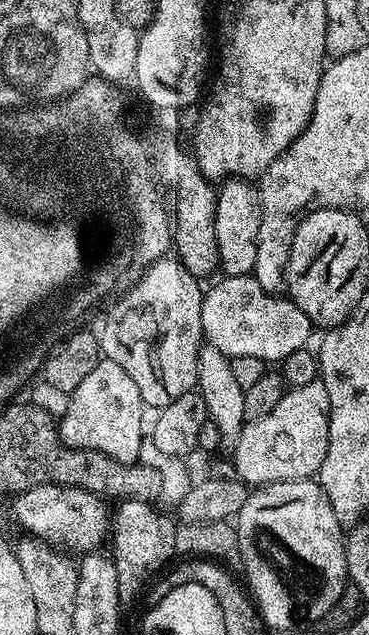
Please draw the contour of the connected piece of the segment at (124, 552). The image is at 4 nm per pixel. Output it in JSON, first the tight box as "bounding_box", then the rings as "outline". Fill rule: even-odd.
{"bounding_box":[113,499,176,601],"outline":[[[125,499],[118,504],[119,509],[113,513],[113,536],[115,545],[113,558],[117,569],[120,600],[127,601],[139,591],[139,586],[154,571],[159,571],[171,558],[176,558],[174,518],[166,519],[161,512],[146,499]]]}

